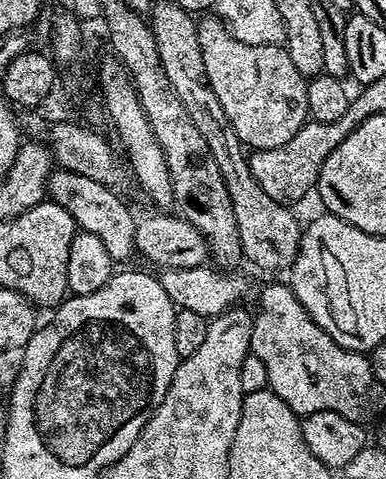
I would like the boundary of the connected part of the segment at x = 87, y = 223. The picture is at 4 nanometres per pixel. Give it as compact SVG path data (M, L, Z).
M63 169L53 170L47 185L49 200L64 206L73 215L75 224L85 233L95 234L115 262L122 263L130 253L133 254L133 240L137 220L135 214L114 193L111 186L97 183L84 175L76 175Z

